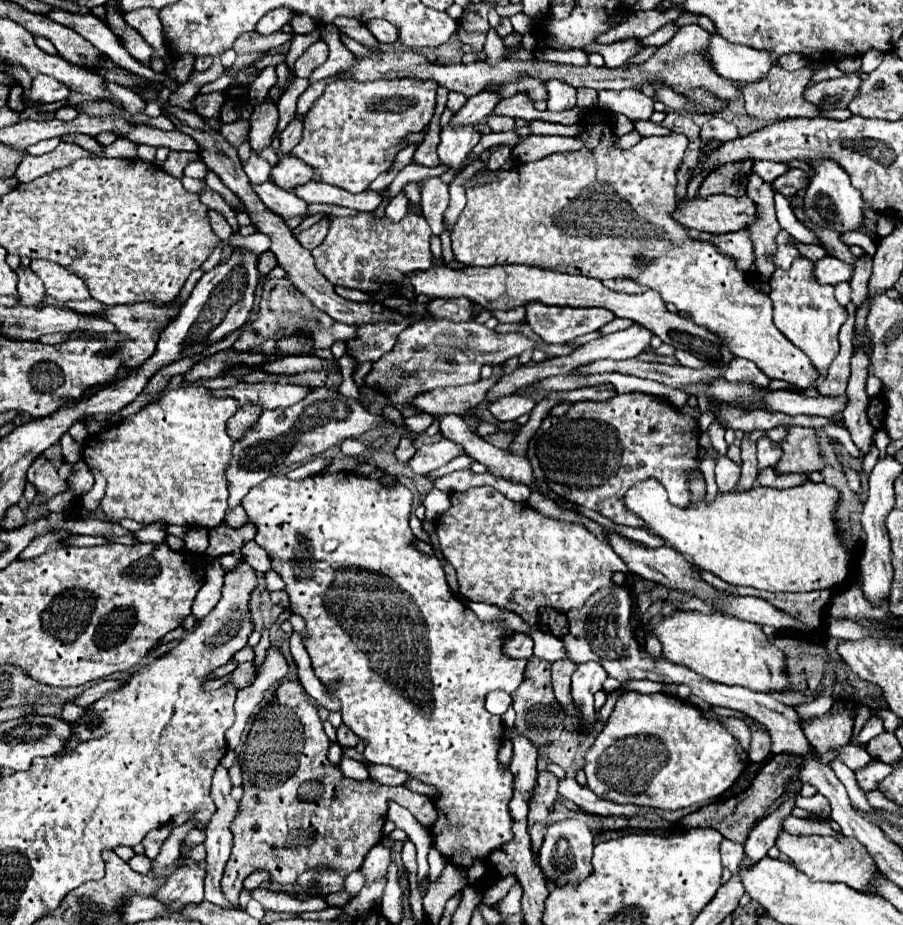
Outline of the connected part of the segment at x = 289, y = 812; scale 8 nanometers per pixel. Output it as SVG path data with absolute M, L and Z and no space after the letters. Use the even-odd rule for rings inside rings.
M281 682L275 690L273 700L257 712L247 742L241 746L239 752L245 794L239 802L239 814L231 826L233 850L225 866L225 876L221 880L223 894L227 894L227 898L235 900L243 888L243 880L259 868L267 868L271 872L271 880L279 884L291 884L303 870L317 866L331 866L343 876L349 876L363 864L367 852L383 838L383 824L389 800L395 800L397 804L411 810L411 814L425 828L431 828L437 822L435 806L427 796L411 792L405 786L385 786L371 778L363 782L347 778L339 770L339 766L329 762L329 744L331 742L323 730L317 708L307 696L301 682Z

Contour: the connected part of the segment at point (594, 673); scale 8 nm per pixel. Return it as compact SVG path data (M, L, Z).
M599 662L577 664L577 670L573 672L571 680L571 696L579 708L579 714L573 718L575 722L573 734L581 734L577 732L577 728L581 728L583 734L589 734L587 732L589 726L597 722L597 714L593 708L593 694L601 688L603 680L607 680L607 672L603 670L603 666L599 666Z

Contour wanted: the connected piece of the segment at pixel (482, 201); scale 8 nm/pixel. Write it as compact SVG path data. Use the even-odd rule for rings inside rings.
M609 118L597 124L583 124L585 132L579 136L583 148L579 152L551 154L537 162L517 164L507 172L497 170L497 182L467 190L467 206L451 232L455 260L465 266L527 264L597 280L629 276L637 284L657 290L661 298L675 304L679 312L689 312L695 324L721 334L719 338L723 346L735 356L755 362L769 378L785 380L799 388L815 386L819 378L817 368L807 354L797 350L797 346L775 328L771 318L771 298L753 288L747 274L735 270L735 264L719 254L711 242L693 240L693 234L671 218L671 210L677 204L675 174L683 160L687 138L683 134L669 134L663 138L653 136L643 138L629 150L617 150L617 136L613 134ZM639 256L649 264L639 266Z

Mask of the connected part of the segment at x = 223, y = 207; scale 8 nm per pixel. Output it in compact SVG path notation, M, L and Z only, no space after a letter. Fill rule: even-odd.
M205 190L203 194L201 194L201 202L205 204L205 206L209 206L209 208L213 208L213 210L217 210L217 212L221 212L225 218L227 218L227 222L231 224L231 228L233 230L237 230L239 228L239 224L235 222L235 212L231 210L231 206L217 194L217 192L213 192L213 190Z

